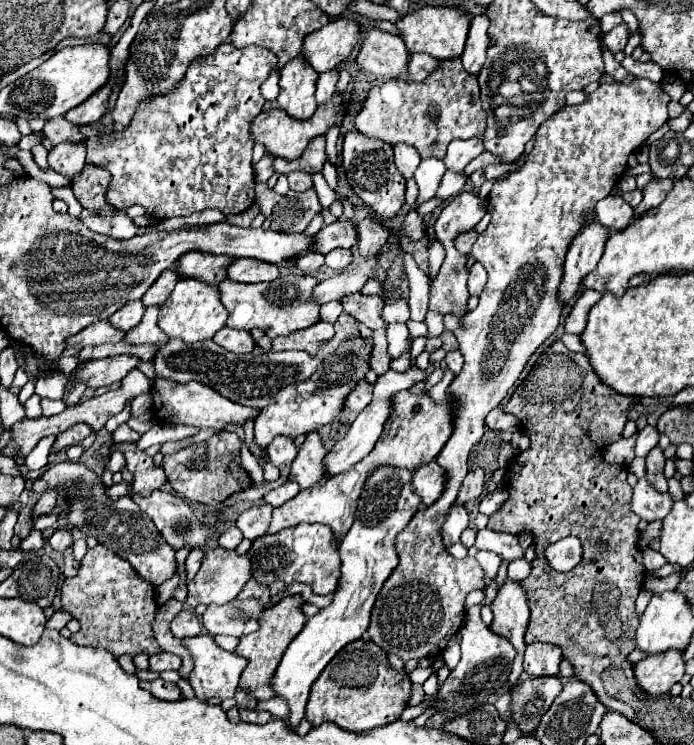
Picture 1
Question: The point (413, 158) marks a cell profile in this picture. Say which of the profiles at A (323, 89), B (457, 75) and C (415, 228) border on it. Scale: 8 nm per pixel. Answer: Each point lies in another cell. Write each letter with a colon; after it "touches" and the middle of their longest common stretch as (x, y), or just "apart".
A: apart
B: touches (411, 146)
C: apart

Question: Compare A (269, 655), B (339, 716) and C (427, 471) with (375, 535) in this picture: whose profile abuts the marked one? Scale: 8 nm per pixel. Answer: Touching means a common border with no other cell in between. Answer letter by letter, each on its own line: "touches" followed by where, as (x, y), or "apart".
A: touches (282, 658)
B: touches (322, 671)
C: touches (414, 489)

